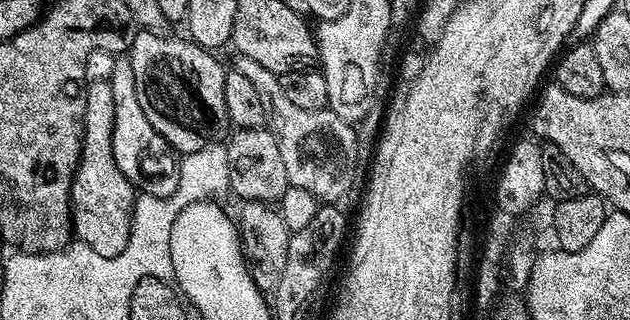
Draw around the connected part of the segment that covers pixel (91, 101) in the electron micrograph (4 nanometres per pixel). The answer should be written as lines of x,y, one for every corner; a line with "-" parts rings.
110,81
89,82
84,106
82,156
78,160
78,168
70,187
70,211
73,235
104,258
119,256
124,246
128,246
136,199
134,185
128,178
124,178
124,174
120,174
120,166
116,166
116,158
112,154
115,118
116,106
112,103

